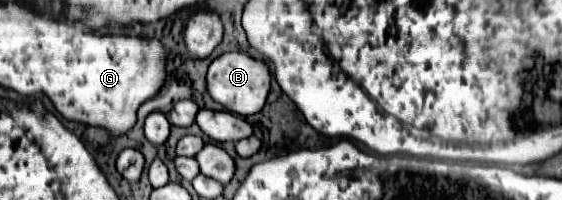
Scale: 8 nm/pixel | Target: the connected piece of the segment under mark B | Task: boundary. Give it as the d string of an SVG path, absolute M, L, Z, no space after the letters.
M228 52L212 60L206 76L206 86L214 102L222 104L224 108L240 116L250 116L250 114L258 114L266 104L266 96L270 90L270 72L264 62L254 60L248 54Z

